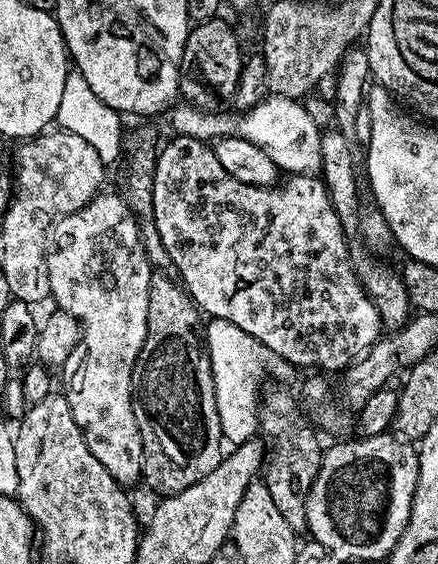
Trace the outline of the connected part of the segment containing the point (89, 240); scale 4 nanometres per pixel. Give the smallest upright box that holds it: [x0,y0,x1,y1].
[46,192,152,487]

